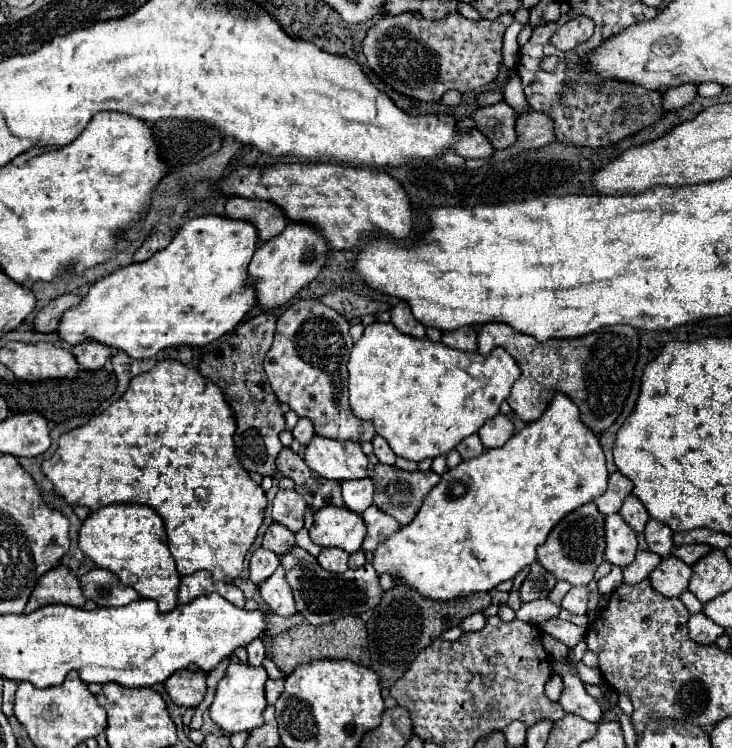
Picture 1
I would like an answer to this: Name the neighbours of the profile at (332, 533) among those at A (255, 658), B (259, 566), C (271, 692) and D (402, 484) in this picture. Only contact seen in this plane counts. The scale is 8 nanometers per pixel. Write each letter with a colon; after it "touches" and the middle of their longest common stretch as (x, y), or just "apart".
A: apart
B: apart
C: apart
D: apart

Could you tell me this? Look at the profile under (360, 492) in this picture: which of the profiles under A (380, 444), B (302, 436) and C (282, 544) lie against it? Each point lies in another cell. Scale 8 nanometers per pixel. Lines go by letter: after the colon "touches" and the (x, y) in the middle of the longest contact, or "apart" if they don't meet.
A: apart
B: apart
C: apart

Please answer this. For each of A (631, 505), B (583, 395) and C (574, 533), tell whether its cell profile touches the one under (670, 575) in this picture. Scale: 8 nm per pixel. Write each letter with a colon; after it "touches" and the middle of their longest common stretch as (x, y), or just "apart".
A: apart
B: apart
C: apart

